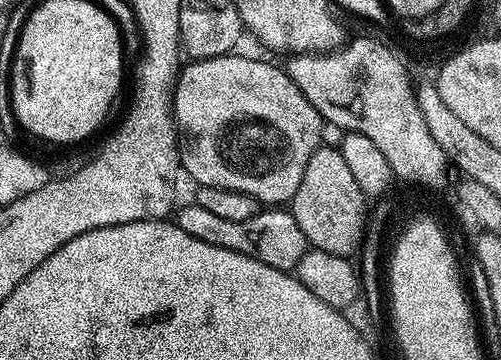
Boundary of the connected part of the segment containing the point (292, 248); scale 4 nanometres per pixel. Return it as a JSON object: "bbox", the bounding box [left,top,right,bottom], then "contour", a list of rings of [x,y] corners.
{"bbox":[173,205,309,271],"contour":[[[182,205],[178,206],[173,220],[177,227],[181,227],[181,231],[185,231],[185,235],[193,235],[193,239],[201,239],[201,243],[213,243],[213,247],[225,247],[229,251],[249,255],[274,269],[294,271],[301,255],[305,255],[309,248],[301,227],[297,227],[297,219],[293,219],[286,208],[267,207],[253,215],[253,219],[241,219],[241,223],[233,223],[205,211],[205,207],[200,205]]]}

